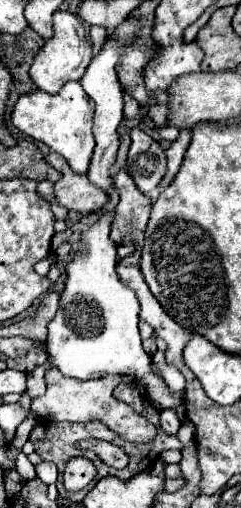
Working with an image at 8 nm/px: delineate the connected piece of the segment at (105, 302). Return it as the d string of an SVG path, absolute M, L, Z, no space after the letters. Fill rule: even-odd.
M115 210L113 212L101 212L99 220L89 226L85 232L81 232L81 248L75 252L75 256L67 262L65 266L65 288L59 296L59 310L55 314L55 318L47 324L47 360L45 364L37 366L35 370L31 370L27 374L27 392L31 398L37 398L46 391L45 372L47 368L57 368L63 374L71 376L71 378L79 378L79 380L91 380L91 378L103 378L107 374L127 374L127 376L135 376L143 382L145 392L149 402L159 408L159 410L167 410L167 408L177 408L183 404L183 392L171 392L169 386L165 384L165 380L153 372L151 368L151 356L147 356L147 352L141 346L141 338L139 338L139 302L135 292L131 292L127 286L121 284L115 266L117 266L117 244L109 238L109 228L111 222L115 218Z

